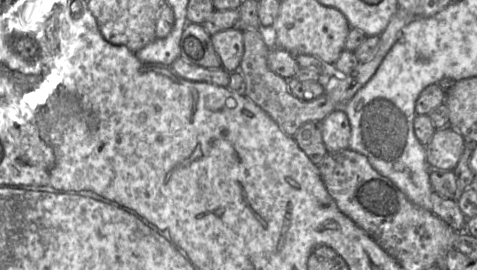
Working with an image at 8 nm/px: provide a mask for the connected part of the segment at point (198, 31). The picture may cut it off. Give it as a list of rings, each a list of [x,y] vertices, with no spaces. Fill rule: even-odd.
[[[187,22],[180,41],[180,57],[206,68],[220,68],[221,60],[214,50],[211,35],[199,23]]]

